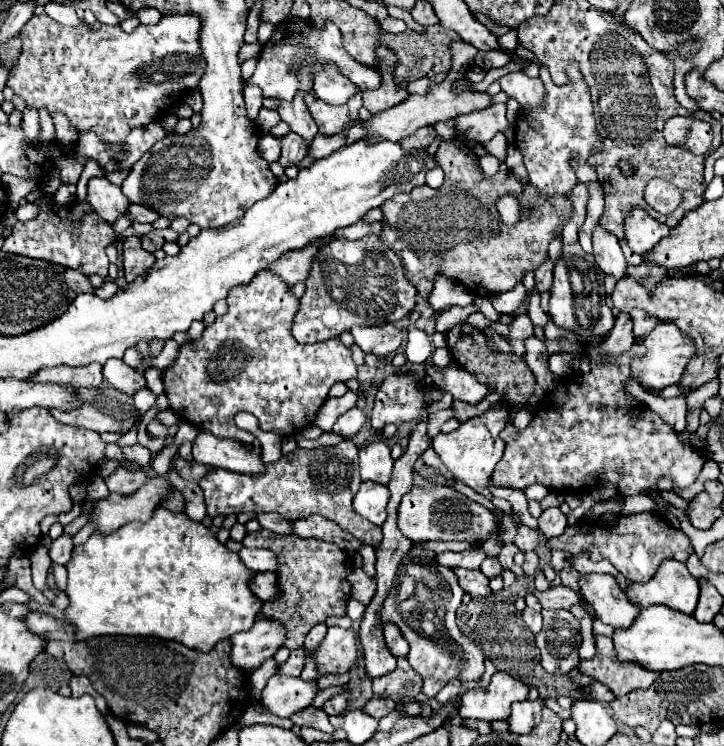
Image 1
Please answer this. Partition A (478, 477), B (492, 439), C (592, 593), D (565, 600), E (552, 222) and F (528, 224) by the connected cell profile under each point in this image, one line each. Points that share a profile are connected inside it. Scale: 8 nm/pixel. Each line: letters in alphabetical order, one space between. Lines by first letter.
A B
C
D
E F

